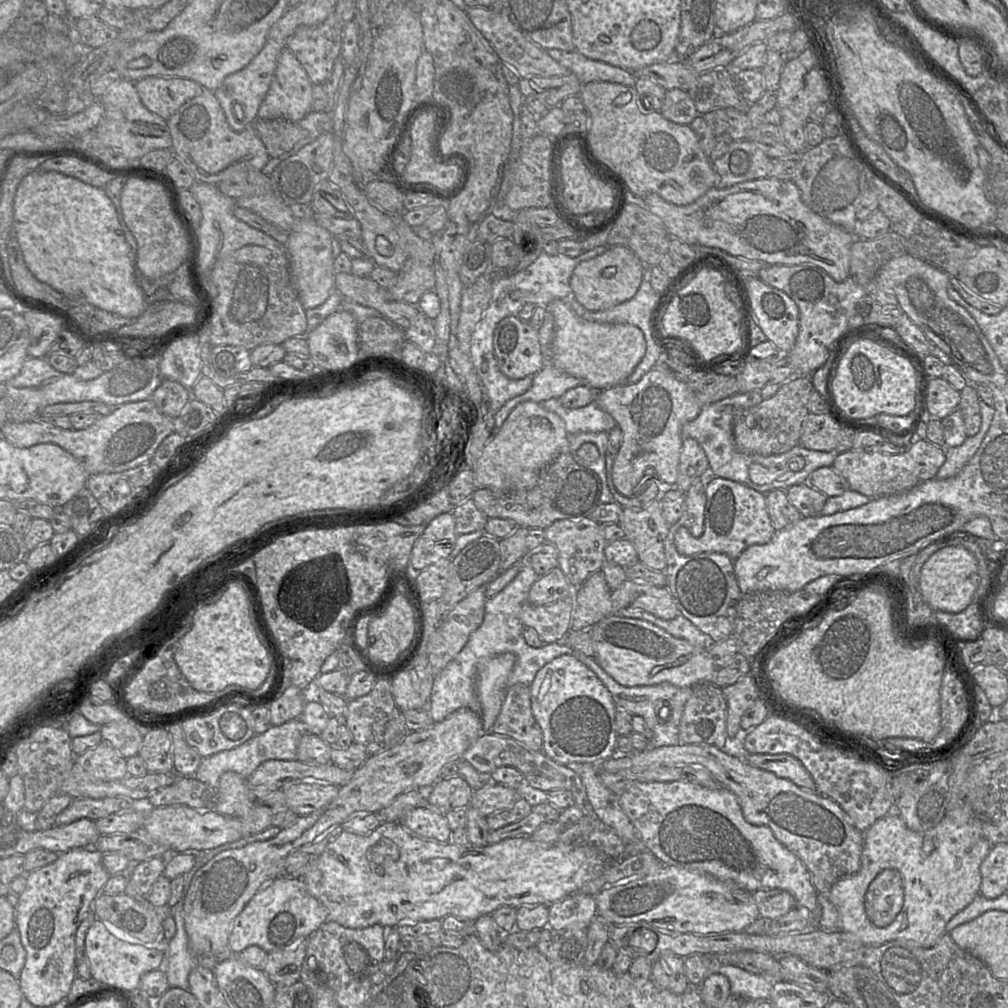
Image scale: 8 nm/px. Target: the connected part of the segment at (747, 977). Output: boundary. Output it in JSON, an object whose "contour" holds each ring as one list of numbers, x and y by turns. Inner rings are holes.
{"contour":[[713,964,709,975,712,973,721,973,728,978,732,994,754,1000,769,999,774,983,778,982,735,965]]}

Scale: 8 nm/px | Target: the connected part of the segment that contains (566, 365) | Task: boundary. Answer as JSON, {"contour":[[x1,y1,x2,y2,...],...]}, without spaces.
{"contour":[[561,299,553,300,546,308,554,322,553,340,549,355,546,354,546,363,552,363,597,390,624,384,645,355,644,334,634,325,585,320]]}

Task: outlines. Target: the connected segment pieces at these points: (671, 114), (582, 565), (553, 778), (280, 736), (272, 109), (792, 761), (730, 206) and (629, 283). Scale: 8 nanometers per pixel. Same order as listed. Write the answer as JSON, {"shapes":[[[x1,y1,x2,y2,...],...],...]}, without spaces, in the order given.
{"shapes":[[[681,89,667,90,659,113,677,124,688,124,699,114,689,93]],[[589,517,555,521,545,529,545,538,546,542,556,546,558,567,573,587,581,585,591,574,601,570,606,563,604,550,608,541,602,533,601,525]],[[486,732,463,753,461,760,469,762,483,776,489,776,502,766,513,767,522,774,530,787,543,792,557,789,570,791,574,797,574,804,578,805,585,815,592,813,585,787,577,773,565,765,556,763,543,751,533,751,509,736]],[[295,718,279,726,271,726,262,734,256,734,245,743,230,749,202,758,194,774,194,778,217,788,221,776,228,771,233,771,247,778,263,762,268,760,297,760,297,749,301,737,307,733,307,726,300,718]],[[285,47,279,58,270,88,258,110,259,119,282,118,299,122,312,111,313,83,294,53]],[[748,754,742,760,750,766,787,779,805,790,816,791,815,783,809,772,797,758,791,755]],[[766,177,741,182,725,189,713,187,687,205,675,205,656,193,647,193,635,200,642,200,648,210,661,219,672,238,689,245,719,248,732,256,759,261,765,265,814,264,837,282,843,282,850,276,850,250,855,235,812,211,802,201,800,190,792,181]],[[610,246,606,252,576,265,569,285,575,299,587,310,606,310,631,299,638,291,644,274,644,264,626,246]]]}

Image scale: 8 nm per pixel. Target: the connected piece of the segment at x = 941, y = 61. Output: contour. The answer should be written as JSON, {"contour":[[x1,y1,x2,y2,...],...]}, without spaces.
{"contour":[[888,12,910,30,920,46,933,60,958,79,971,93,975,94,986,85,989,77,984,71,976,77,971,77,965,72,958,57,959,42,925,27,908,12]]}

